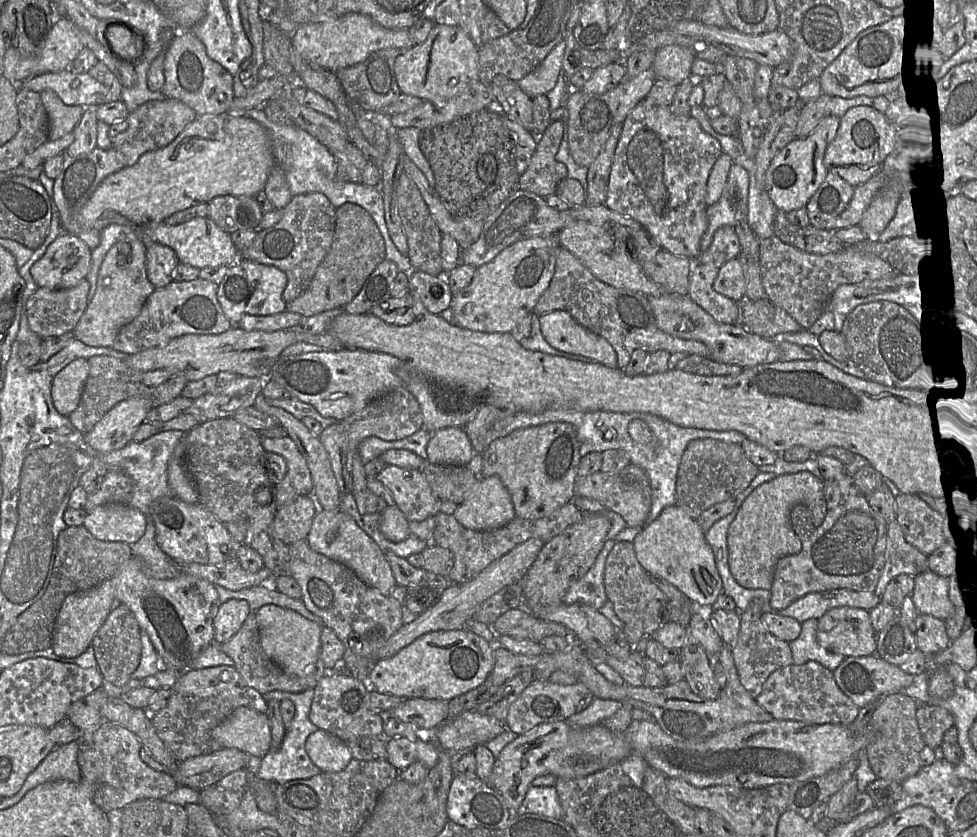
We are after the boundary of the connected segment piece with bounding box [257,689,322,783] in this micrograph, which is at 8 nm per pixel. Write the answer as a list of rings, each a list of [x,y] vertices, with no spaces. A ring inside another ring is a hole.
[[[308,689],[300,693],[274,690],[263,695],[266,702],[269,700],[281,701],[284,699],[292,701],[295,706],[295,715],[290,727],[286,730],[280,747],[277,749],[271,749],[264,757],[261,758],[260,768],[257,772],[259,778],[277,783],[286,783],[291,780],[311,778],[322,773],[321,770],[313,764],[305,750],[307,738],[318,730],[318,728],[309,719],[313,696],[313,689]]]

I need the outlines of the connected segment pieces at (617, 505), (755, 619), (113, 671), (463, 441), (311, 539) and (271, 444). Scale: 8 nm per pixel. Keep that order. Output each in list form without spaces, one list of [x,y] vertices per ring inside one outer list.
[[[631,462],[617,472],[597,471],[579,475],[575,483],[576,495],[599,501],[606,510],[612,510],[622,516],[630,527],[646,525],[652,503],[650,482],[645,470]]]
[[[753,601],[747,609],[740,612],[739,632],[731,647],[740,682],[753,699],[761,693],[763,684],[771,673],[793,664],[789,642],[773,636],[763,625],[761,615],[761,605]]]
[[[123,603],[116,604],[92,642],[97,668],[102,678],[115,686],[123,686],[131,679],[141,657],[140,627],[132,611]]]
[[[462,427],[437,430],[427,444],[426,461],[432,464],[466,466],[475,453]]]
[[[319,509],[306,541],[313,551],[352,569],[365,584],[383,595],[389,596],[397,585],[385,552],[342,509],[333,511]]]
[[[287,435],[279,438],[261,437],[266,452],[281,455],[287,463],[287,472],[283,480],[272,486],[276,509],[280,509],[293,498],[312,495],[311,474],[307,462],[295,442]]]

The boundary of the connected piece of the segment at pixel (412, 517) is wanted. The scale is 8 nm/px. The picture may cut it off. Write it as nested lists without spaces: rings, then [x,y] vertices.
[[[387,464],[375,477],[390,491],[395,504],[409,521],[423,521],[440,512],[440,500],[433,494],[421,470]]]

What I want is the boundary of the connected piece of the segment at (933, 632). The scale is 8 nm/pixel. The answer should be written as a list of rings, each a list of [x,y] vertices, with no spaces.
[[[918,615],[916,627],[917,649],[926,656],[933,656],[951,644],[946,633],[944,620],[930,615]]]

